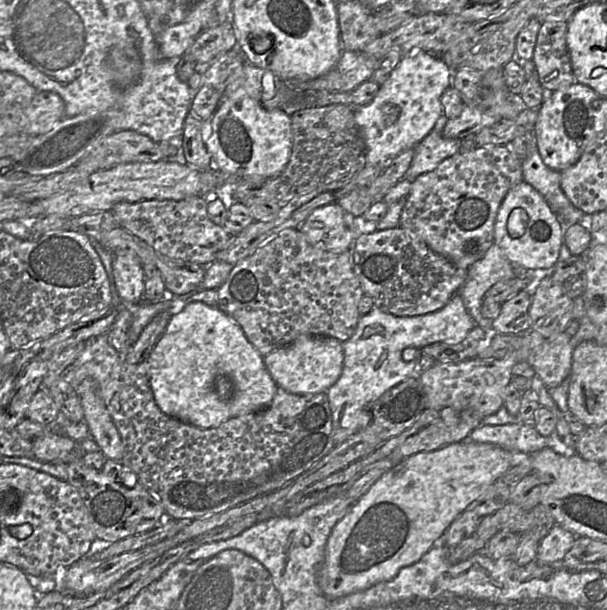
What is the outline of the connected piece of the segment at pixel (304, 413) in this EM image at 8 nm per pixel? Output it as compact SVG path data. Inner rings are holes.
M107 334L92 336L84 342L83 353L63 378L75 391L87 377L97 382L100 398L121 437L123 457L120 462L133 471L139 482L158 498L169 518L204 518L276 491L310 469L334 447L327 392L298 395L278 387L269 406L230 418L217 427L200 429L169 417L159 409L149 385L147 359L139 364L126 363L125 355L115 350Z

